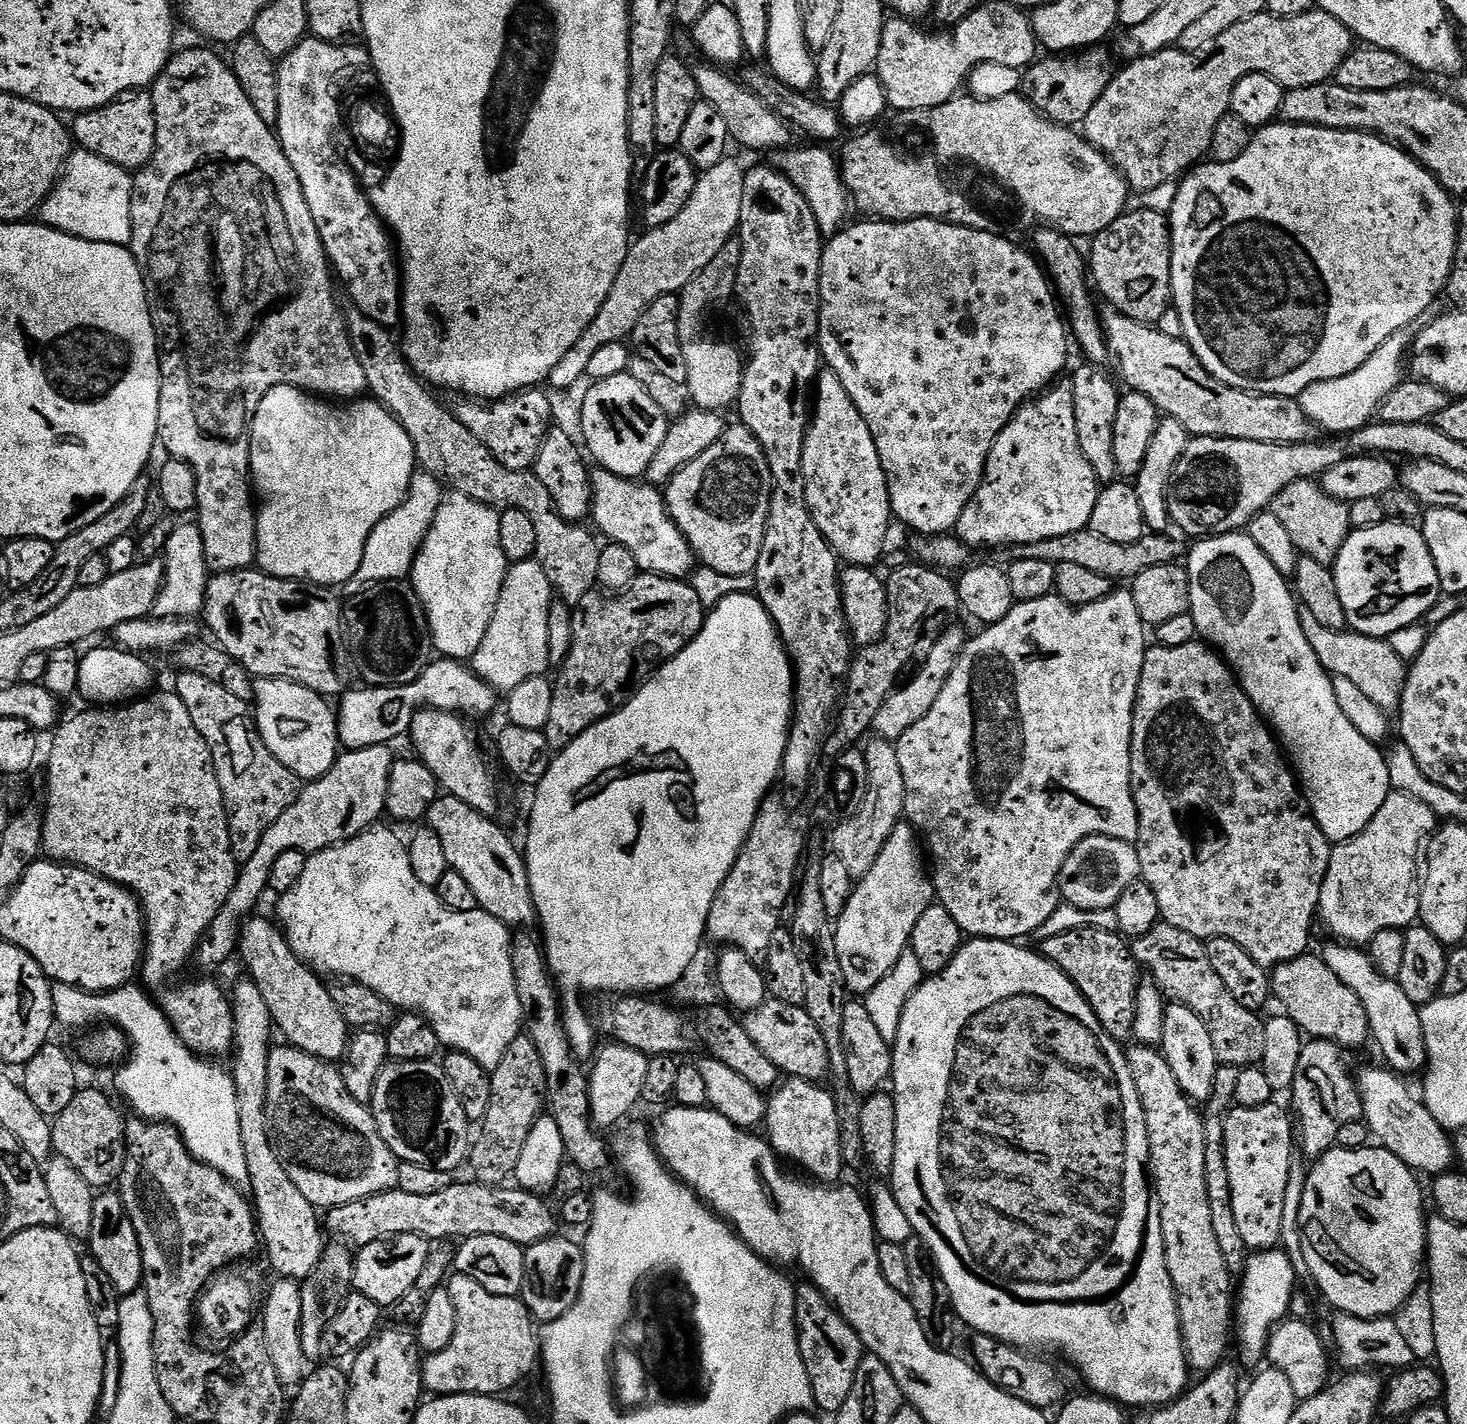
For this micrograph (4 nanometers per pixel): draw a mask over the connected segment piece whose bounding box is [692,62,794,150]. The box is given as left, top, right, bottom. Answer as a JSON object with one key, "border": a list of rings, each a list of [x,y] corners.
{"border":[[[700,62],[692,68],[694,82],[698,82],[700,100],[714,106],[718,115],[726,122],[726,130],[733,141],[736,140],[744,148],[768,148],[767,150],[783,150],[793,143],[793,129],[762,98],[758,98],[739,79],[736,80],[727,71],[707,62]]]}

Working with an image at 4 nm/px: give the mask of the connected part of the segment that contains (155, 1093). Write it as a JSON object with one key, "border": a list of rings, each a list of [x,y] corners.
{"border":[[[53,983],[52,1001],[54,1002],[54,1020],[57,1025],[65,1024],[68,1028],[84,1028],[87,1024],[96,1024],[100,1016],[105,1016],[109,1025],[115,1026],[127,1037],[130,1045],[130,1055],[126,1062],[121,1063],[116,1072],[116,1088],[128,1099],[135,1115],[149,1122],[172,1124],[180,1131],[189,1152],[218,1170],[227,1180],[237,1186],[247,1185],[248,1171],[246,1170],[246,1153],[242,1151],[242,1134],[238,1124],[238,1098],[236,1087],[232,1081],[231,1071],[219,1068],[219,1063],[209,1062],[191,1052],[178,1038],[172,1024],[164,1016],[159,1003],[148,996],[143,987],[135,983],[116,988],[113,992],[84,992],[81,988]]]}

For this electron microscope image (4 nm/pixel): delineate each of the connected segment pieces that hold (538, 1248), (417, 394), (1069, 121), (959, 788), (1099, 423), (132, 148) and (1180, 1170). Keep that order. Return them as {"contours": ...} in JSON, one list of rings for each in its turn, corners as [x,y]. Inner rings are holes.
{"contours":[[[[555,1236],[544,1239],[537,1244],[530,1244],[524,1248],[526,1274],[520,1296],[524,1305],[528,1307],[533,1321],[545,1324],[556,1321],[570,1310],[570,1306],[577,1300],[578,1290],[582,1286],[582,1276],[585,1273],[585,1256],[583,1247],[576,1243]]],[[[352,310],[349,313],[346,323],[350,342],[366,374],[368,392],[380,401],[387,412],[394,414],[402,430],[410,434],[417,465],[441,485],[458,494],[466,494],[466,498],[474,498],[474,502],[490,504],[497,510],[517,508],[522,510],[522,514],[527,514],[530,522],[534,522],[534,531],[538,533],[535,559],[540,561],[542,570],[546,570],[553,593],[569,606],[580,604],[582,598],[597,587],[601,550],[601,545],[596,544],[597,537],[592,537],[583,523],[567,520],[558,514],[550,498],[550,490],[542,486],[535,471],[506,470],[506,466],[502,466],[502,462],[498,462],[498,458],[494,458],[494,454],[490,454],[490,450],[486,450],[486,446],[482,446],[482,442],[466,430],[466,426],[462,426],[455,411],[448,409],[447,412],[432,397],[433,389],[408,365],[397,337],[396,340],[392,337],[393,329],[383,328],[374,322],[374,318],[366,318],[366,314],[361,312]]],[[[1097,46],[1083,54],[1077,55],[1076,61],[1071,64],[1068,58],[1043,58],[1037,59],[1023,73],[1024,88],[1022,95],[1036,107],[1047,120],[1065,126],[1083,125],[1086,114],[1094,110],[1094,102],[1102,98],[1106,86],[1113,78],[1113,73],[1108,72],[1108,56],[1103,47]]],[[[1113,590],[1106,598],[1081,608],[1072,607],[1055,594],[1021,600],[1012,605],[1006,618],[987,625],[973,640],[971,637],[965,643],[963,652],[952,665],[950,678],[946,678],[946,686],[942,686],[942,694],[938,694],[934,706],[930,706],[930,714],[926,714],[922,722],[910,726],[910,730],[895,741],[898,763],[902,765],[902,782],[906,782],[904,816],[926,841],[936,900],[950,910],[965,937],[1016,942],[1021,939],[1019,936],[1039,933],[1042,922],[1060,908],[1060,871],[1078,842],[1091,836],[1109,836],[1129,842],[1138,838],[1140,823],[1132,793],[1132,723],[1146,651],[1144,632],[1146,626],[1128,590]]],[[[1091,362],[1081,363],[1081,368],[1071,369],[1072,397],[1074,398],[1074,422],[1078,426],[1078,446],[1086,454],[1086,462],[1094,466],[1096,479],[1101,482],[1112,482],[1117,479],[1114,462],[1114,418],[1118,414],[1118,402],[1122,395],[1116,389],[1117,381],[1107,372],[1107,367]]],[[[151,91],[124,92],[106,106],[81,112],[73,120],[76,120],[70,124],[73,141],[83,151],[98,154],[106,158],[106,162],[114,162],[120,168],[144,168],[156,149],[156,115]]],[[[1133,1046],[1134,1048],[1128,1048],[1126,1055],[1128,1057],[1128,1065],[1130,1066],[1130,1074],[1134,1078],[1134,1086],[1138,1090],[1138,1098],[1142,1102],[1142,1110],[1146,1114],[1146,1130],[1148,1131],[1148,1141],[1150,1142],[1150,1158],[1148,1159],[1148,1163],[1150,1165],[1150,1179],[1154,1185],[1154,1196],[1155,1199],[1158,1201],[1160,1205],[1160,1217],[1162,1218],[1162,1234],[1164,1235],[1164,1249],[1166,1250],[1166,1266],[1170,1270],[1170,1278],[1172,1279],[1172,1285],[1174,1286],[1174,1290],[1176,1291],[1176,1305],[1178,1306],[1178,1314],[1180,1315],[1180,1329],[1182,1330],[1182,1334],[1184,1335],[1184,1353],[1188,1355],[1188,1366],[1189,1369],[1193,1373],[1200,1372],[1199,1374],[1207,1374],[1212,1371],[1212,1369],[1217,1368],[1221,1364],[1221,1362],[1225,1359],[1224,1356],[1228,1352],[1228,1340],[1230,1344],[1230,1337],[1233,1335],[1234,1332],[1234,1276],[1233,1273],[1228,1271],[1226,1266],[1226,1261],[1222,1258],[1222,1252],[1218,1248],[1218,1241],[1217,1235],[1214,1234],[1213,1229],[1213,1219],[1211,1218],[1210,1212],[1210,1198],[1207,1196],[1207,1184],[1206,1184],[1206,1134],[1204,1133],[1204,1118],[1201,1112],[1201,1109],[1197,1107],[1195,1108],[1194,1105],[1191,1104],[1189,1093],[1186,1093],[1182,1090],[1182,1086],[1178,1086],[1178,1078],[1174,1078],[1174,1074],[1170,1070],[1170,1066],[1166,1062],[1166,1058],[1164,1057],[1163,1051],[1157,1050],[1155,1047],[1152,1046]]]]}

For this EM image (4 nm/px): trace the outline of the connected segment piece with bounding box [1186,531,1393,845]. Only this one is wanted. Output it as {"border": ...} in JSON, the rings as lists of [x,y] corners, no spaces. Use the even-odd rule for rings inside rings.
{"border":[[[1243,531],[1227,532],[1221,536],[1206,536],[1197,539],[1193,544],[1196,545],[1193,548],[1189,547],[1186,552],[1186,567],[1190,582],[1190,615],[1194,618],[1197,633],[1227,660],[1229,668],[1236,673],[1237,680],[1244,688],[1244,693],[1248,695],[1256,711],[1264,717],[1268,727],[1278,737],[1279,743],[1298,777],[1298,783],[1308,802],[1312,817],[1318,822],[1322,834],[1326,834],[1326,838],[1333,845],[1343,844],[1346,840],[1354,839],[1358,834],[1362,834],[1362,830],[1366,830],[1366,826],[1370,826],[1370,818],[1374,818],[1374,814],[1378,814],[1378,810],[1382,810],[1382,802],[1386,802],[1388,793],[1393,791],[1385,753],[1377,745],[1362,738],[1362,734],[1358,734],[1358,730],[1354,730],[1354,722],[1350,722],[1350,718],[1346,718],[1346,714],[1342,714],[1342,706],[1338,706],[1338,698],[1334,698],[1332,676],[1320,665],[1318,654],[1314,654],[1314,650],[1310,650],[1310,642],[1306,642],[1306,634],[1302,634],[1302,622],[1298,622],[1298,600],[1289,581],[1274,568],[1274,563],[1270,562],[1270,558],[1255,545],[1250,536]]]}

